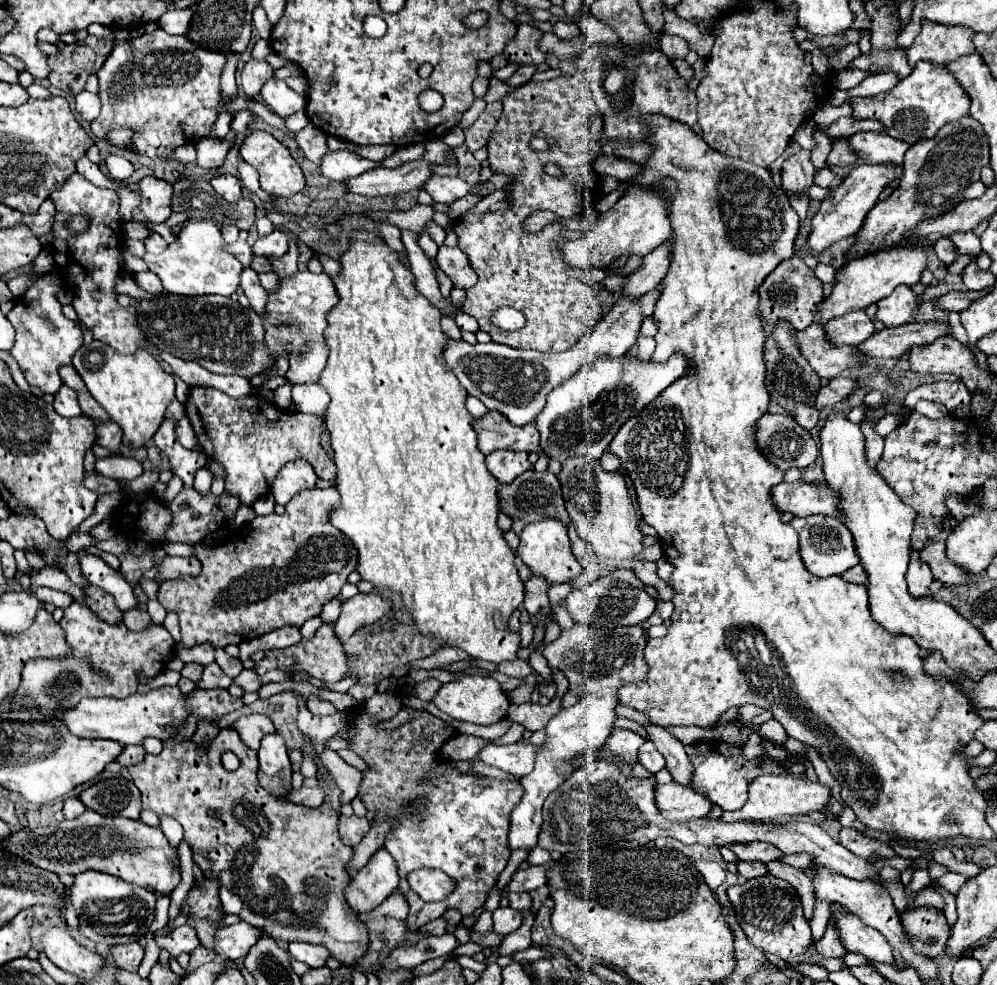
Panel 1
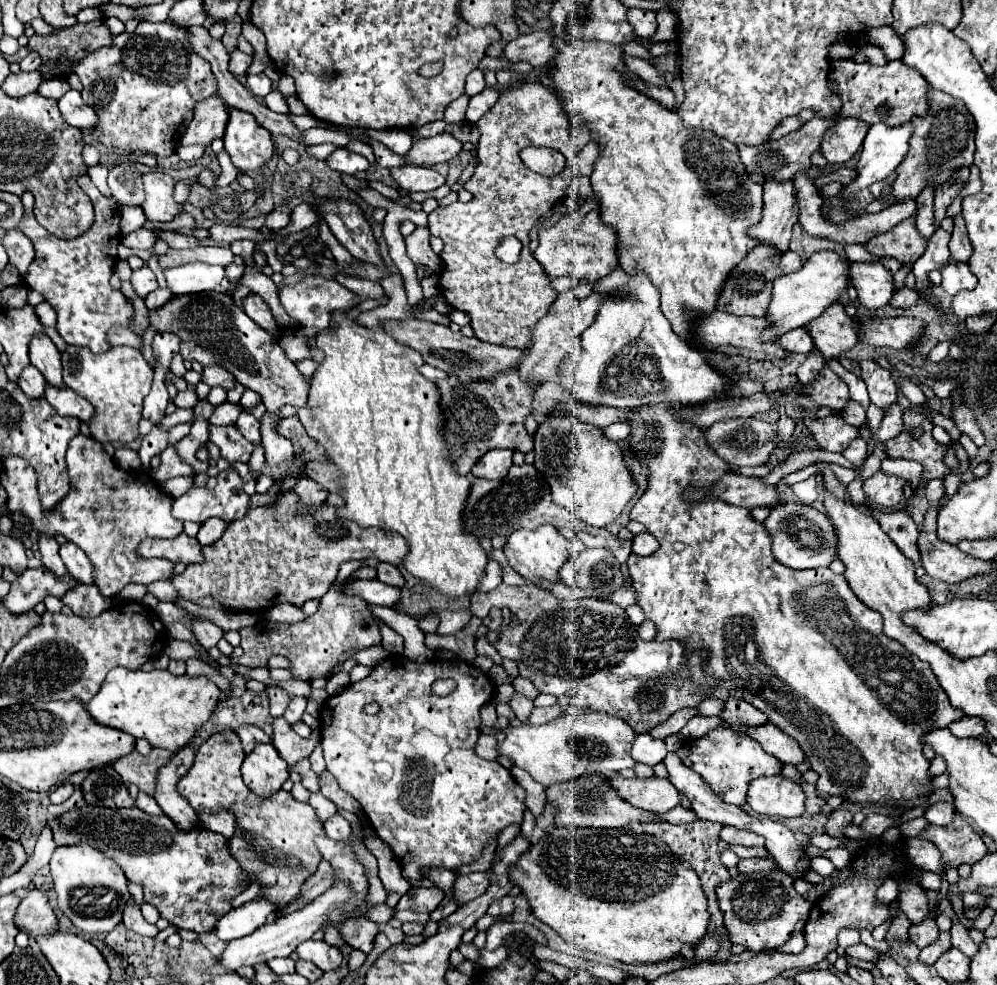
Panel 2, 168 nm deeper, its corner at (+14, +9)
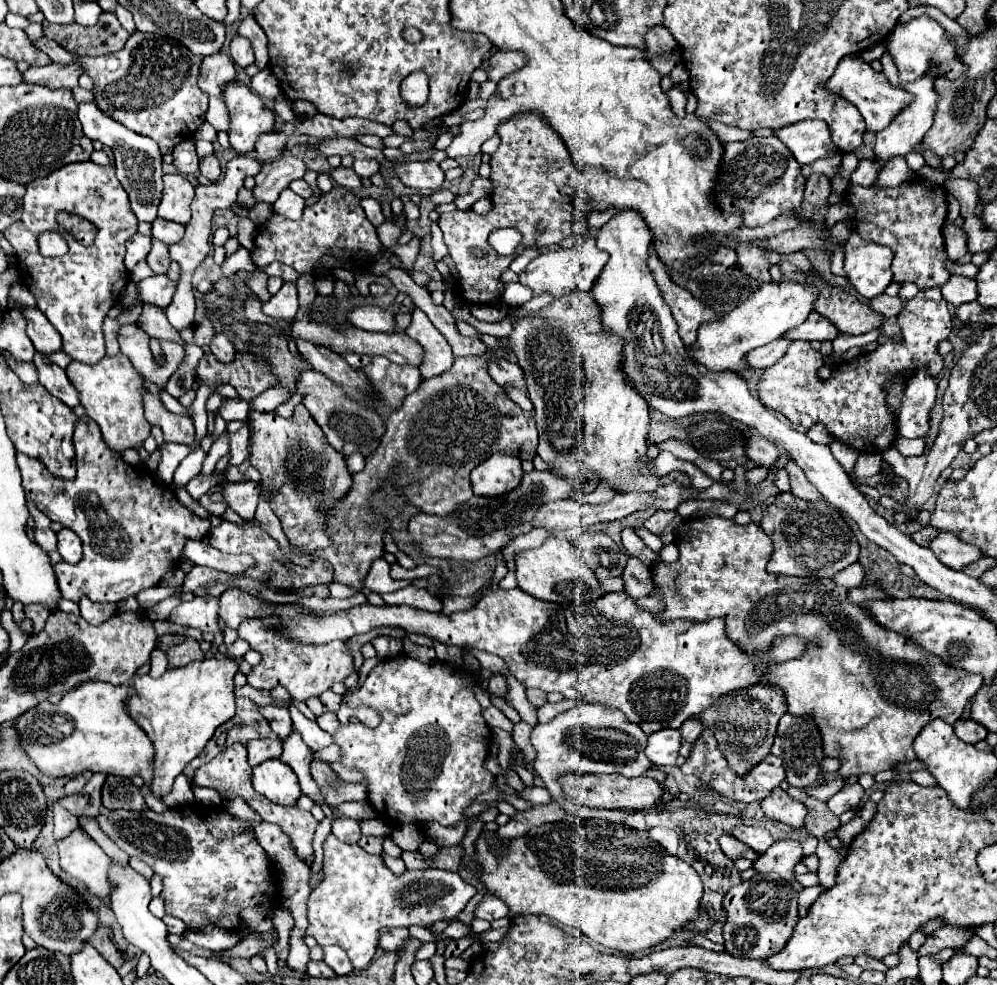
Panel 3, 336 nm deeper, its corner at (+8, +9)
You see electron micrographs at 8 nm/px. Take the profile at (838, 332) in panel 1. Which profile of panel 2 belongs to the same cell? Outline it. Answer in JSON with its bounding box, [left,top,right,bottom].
[778,327,814,353]

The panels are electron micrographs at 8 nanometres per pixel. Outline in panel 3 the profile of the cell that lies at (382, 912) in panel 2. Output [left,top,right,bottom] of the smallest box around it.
[306,835,476,969]

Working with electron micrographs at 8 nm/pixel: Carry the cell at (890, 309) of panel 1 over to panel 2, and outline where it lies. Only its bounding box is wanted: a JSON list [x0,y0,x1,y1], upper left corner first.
[850,263,894,309]

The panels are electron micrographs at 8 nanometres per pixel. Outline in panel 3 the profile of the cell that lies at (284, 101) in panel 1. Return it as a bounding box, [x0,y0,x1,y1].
[252,69,280,99]

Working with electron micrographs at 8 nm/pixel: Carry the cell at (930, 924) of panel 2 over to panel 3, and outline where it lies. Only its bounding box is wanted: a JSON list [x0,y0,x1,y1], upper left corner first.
[918,927,974,957]

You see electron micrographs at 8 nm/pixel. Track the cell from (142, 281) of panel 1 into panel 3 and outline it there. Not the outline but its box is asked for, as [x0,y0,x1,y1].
[140,275,176,309]

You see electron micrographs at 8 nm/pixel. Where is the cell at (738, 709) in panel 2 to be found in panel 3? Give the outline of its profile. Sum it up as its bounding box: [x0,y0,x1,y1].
[694,683,786,775]

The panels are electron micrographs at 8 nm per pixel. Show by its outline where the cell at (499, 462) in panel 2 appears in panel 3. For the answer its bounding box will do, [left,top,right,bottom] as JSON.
[470,453,524,497]

